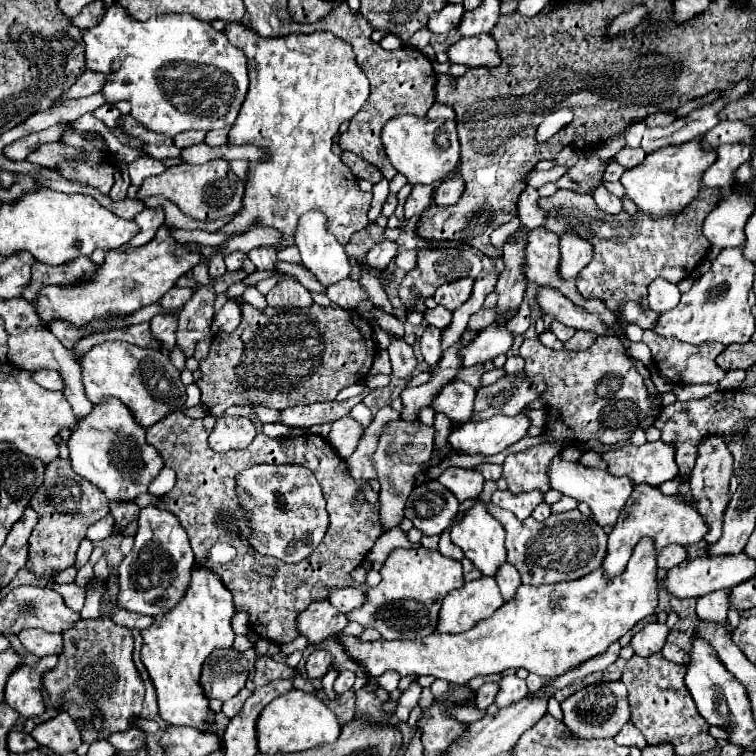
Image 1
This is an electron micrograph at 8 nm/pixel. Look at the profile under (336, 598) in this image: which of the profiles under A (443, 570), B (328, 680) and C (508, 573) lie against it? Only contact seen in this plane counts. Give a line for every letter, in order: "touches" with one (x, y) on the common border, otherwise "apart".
A: touches (360, 606)
B: apart
C: apart

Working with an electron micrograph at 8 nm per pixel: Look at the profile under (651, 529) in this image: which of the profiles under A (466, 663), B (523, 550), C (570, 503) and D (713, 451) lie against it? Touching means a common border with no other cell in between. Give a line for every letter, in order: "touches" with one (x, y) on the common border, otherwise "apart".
A: touches (631, 555)
B: touches (606, 551)
C: apart
D: touches (702, 517)

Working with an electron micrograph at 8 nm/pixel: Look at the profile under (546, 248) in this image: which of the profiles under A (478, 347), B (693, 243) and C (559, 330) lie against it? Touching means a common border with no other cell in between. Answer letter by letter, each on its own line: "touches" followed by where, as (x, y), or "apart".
A: apart
B: touches (552, 231)
C: apart

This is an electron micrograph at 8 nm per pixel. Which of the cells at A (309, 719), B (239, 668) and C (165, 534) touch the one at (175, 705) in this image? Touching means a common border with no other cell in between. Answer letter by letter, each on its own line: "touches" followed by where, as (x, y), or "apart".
A: apart
B: touches (201, 670)
C: touches (181, 597)

